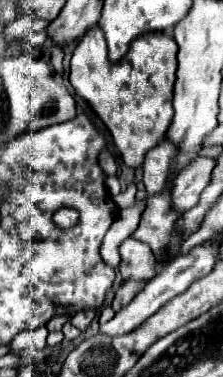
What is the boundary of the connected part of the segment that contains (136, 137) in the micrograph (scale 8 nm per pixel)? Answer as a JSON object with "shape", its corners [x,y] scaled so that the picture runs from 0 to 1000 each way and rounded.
{"shape":[[[444,74],[399,80],[318,154],[309,218],[462,318],[570,446],[632,446],[650,408],[731,366],[776,313],[776,228],[794,191],[794,111],[767,85],[668,85],[587,111],[578,143],[525,170],[480,159],[480,117]]]}

